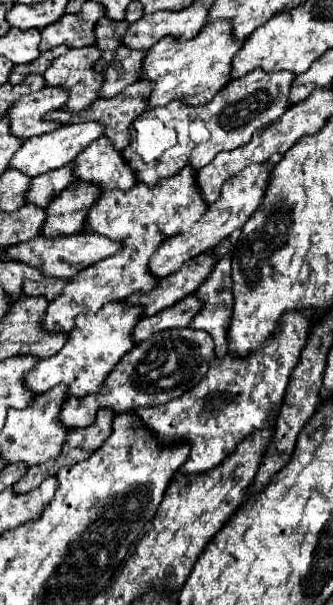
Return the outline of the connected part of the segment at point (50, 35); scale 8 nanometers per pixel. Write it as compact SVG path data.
M47 25L45 29L41 29L41 37L43 37L41 39L41 53L47 51L47 49L51 49L51 47L55 47L55 45L65 43L63 37L61 37L61 33L53 25Z

